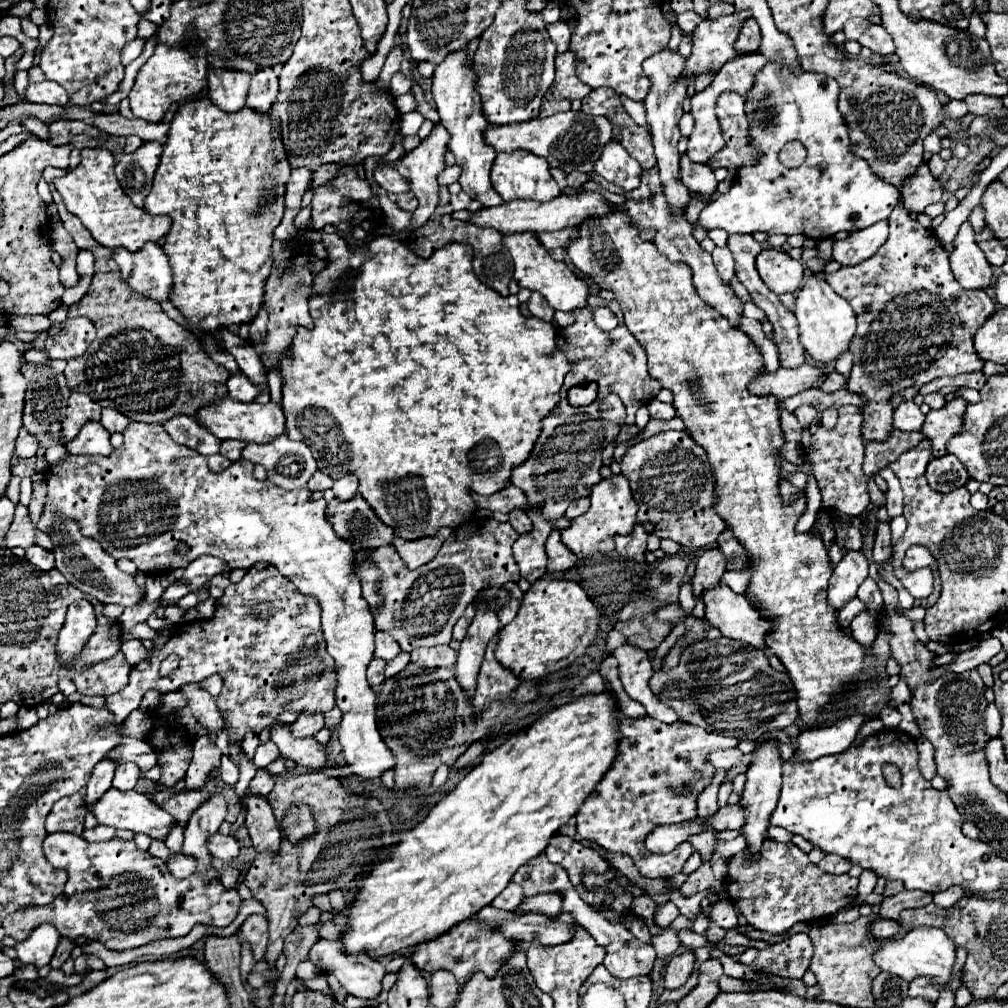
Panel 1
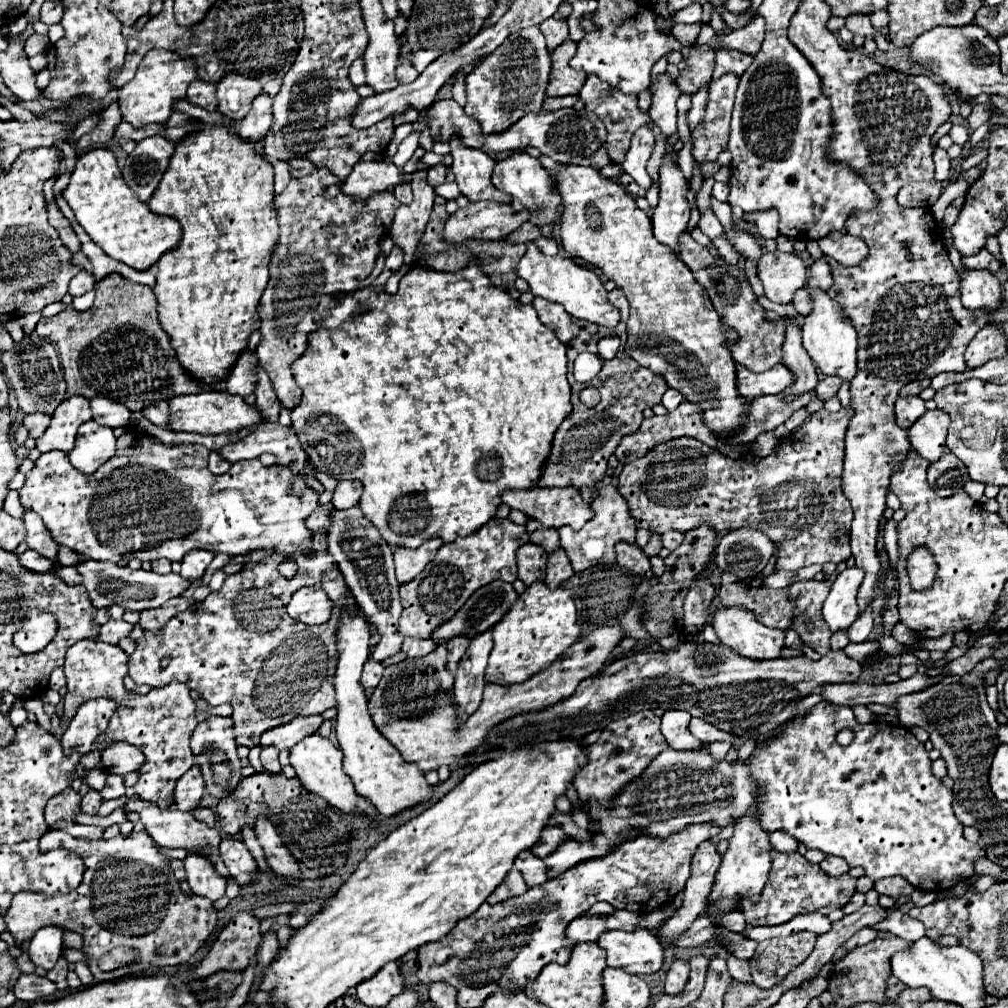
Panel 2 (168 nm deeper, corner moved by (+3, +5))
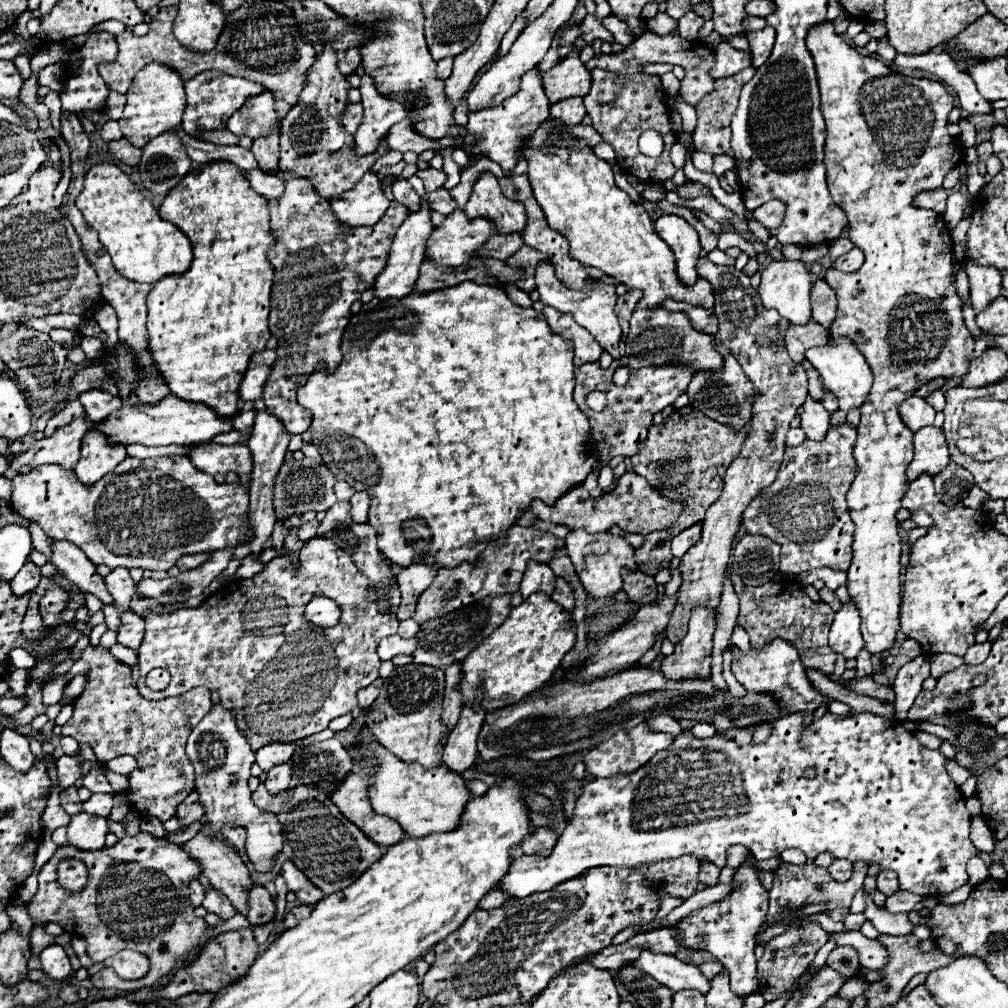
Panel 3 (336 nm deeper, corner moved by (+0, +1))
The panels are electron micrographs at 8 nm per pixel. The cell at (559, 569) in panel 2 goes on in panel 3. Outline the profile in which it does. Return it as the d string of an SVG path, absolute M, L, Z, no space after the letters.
M562 577L556 579L556 591L552 593L552 601L556 601L568 613L572 613L572 609L574 609L574 593L572 593L570 585Z

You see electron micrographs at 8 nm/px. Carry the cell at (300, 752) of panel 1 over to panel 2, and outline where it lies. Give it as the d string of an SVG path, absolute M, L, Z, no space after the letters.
M313 733L309 737L305 737L303 741L299 741L293 749L291 749L291 765L295 767L297 771L297 777L299 781L303 783L303 787L319 797L323 797L331 807L343 811L343 813L349 813L349 815L355 815L355 813L369 813L371 817L377 817L377 811L375 807L371 805L369 799L357 795L357 791L353 789L353 783L351 783L351 777L343 771L343 753L339 747L335 747L329 739Z

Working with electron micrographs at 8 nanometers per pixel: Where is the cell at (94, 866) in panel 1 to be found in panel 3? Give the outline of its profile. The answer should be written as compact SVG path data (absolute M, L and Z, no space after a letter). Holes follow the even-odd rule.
M138 833L134 837L126 835L114 847L104 847L100 851L78 851L72 847L60 847L54 853L54 857L42 867L42 871L38 875L38 893L26 907L28 907L28 913L32 915L34 923L54 921L54 923L62 925L66 929L66 933L82 937L88 945L88 955L96 963L116 955L122 949L134 949L134 951L140 951L142 955L146 955L150 961L150 971L146 973L146 977L134 981L134 991L138 991L142 987L156 985L158 979L166 977L170 971L180 967L186 961L186 957L190 955L190 951L194 951L198 945L202 945L206 931L208 931L206 921L194 915L194 907L188 899L188 895L190 895L188 883L192 879L196 879L200 873L202 873L200 863L196 859L192 859L188 853L184 853L184 849L180 849L178 845L174 845L170 841L156 841L156 837L152 837L150 833ZM62 859L80 859L88 867L88 887L82 889L82 909L68 909L66 899L70 897L72 891L54 887L56 885L56 865Z

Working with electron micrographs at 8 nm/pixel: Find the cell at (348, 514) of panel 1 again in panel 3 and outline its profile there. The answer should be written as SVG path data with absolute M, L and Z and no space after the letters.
M314 519L314 521L308 521L308 523L302 523L300 529L298 529L298 539L300 539L300 541L312 539L312 537L316 535L316 525L318 525L316 519Z

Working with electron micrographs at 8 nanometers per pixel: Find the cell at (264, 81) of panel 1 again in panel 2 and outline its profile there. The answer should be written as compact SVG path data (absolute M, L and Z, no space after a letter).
M263 91L253 99L253 109L237 125L237 133L243 139L261 141L271 127L271 97Z

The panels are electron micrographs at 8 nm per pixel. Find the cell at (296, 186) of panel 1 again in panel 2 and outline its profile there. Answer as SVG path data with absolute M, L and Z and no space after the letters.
M275 161L273 169L275 169L275 193L281 193L291 181L291 165L287 161Z

